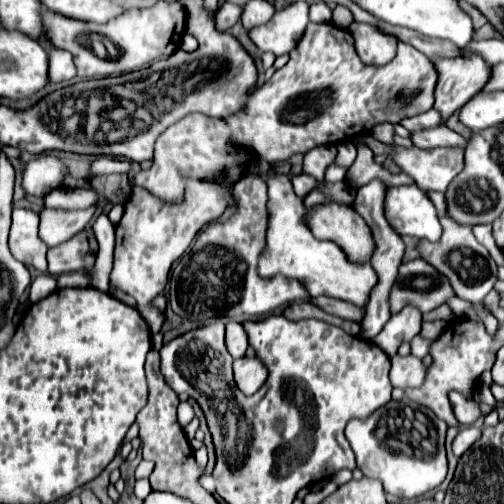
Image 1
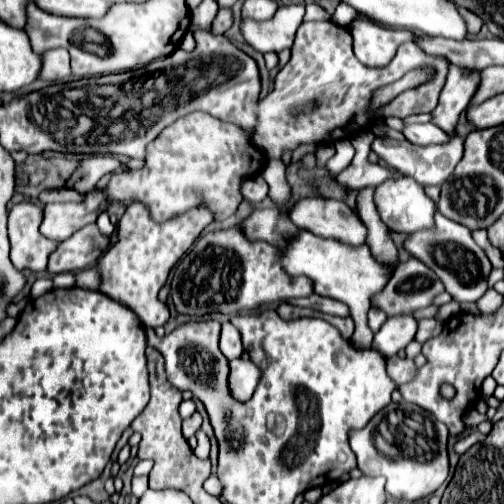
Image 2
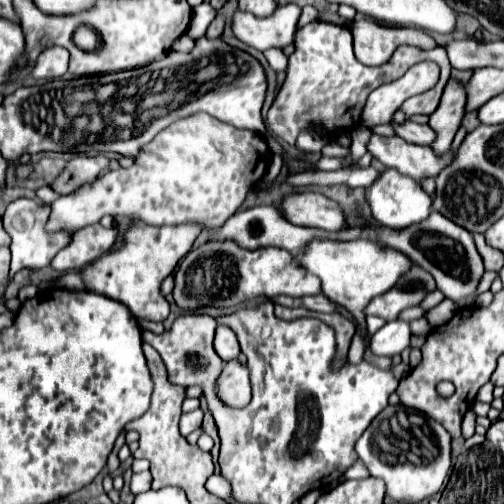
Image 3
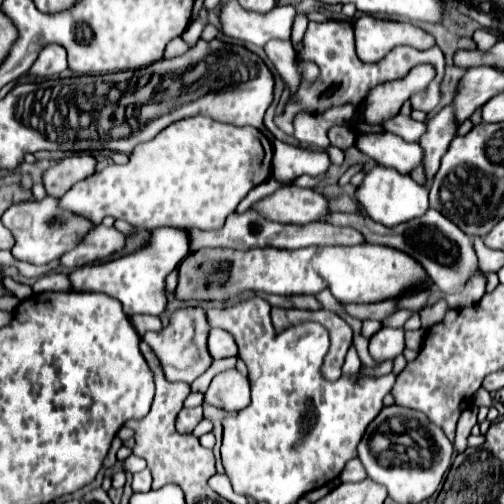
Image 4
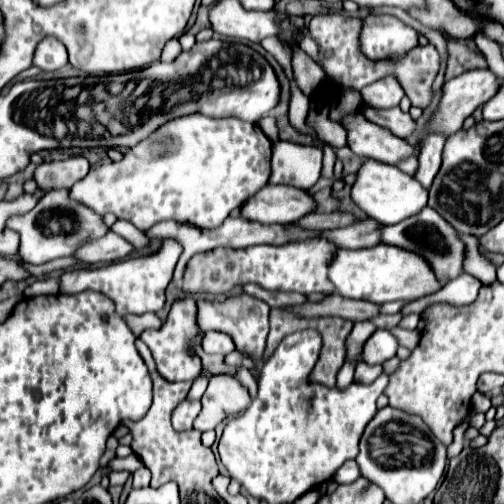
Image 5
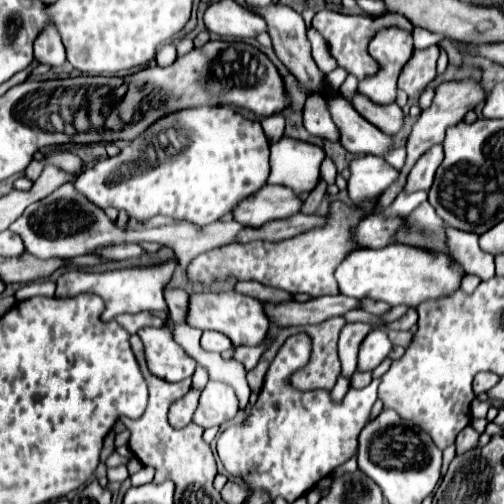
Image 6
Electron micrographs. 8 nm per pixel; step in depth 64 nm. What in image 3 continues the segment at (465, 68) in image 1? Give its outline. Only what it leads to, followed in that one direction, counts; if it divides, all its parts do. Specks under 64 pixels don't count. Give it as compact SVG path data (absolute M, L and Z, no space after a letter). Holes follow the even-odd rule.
M450 80L440 100L440 106L436 108L434 114L430 114L428 124L436 132L436 140L430 144L430 148L436 152L436 156L448 152L454 140L454 134L464 116L464 104L466 104L464 94L466 94L464 86L460 86L456 80Z

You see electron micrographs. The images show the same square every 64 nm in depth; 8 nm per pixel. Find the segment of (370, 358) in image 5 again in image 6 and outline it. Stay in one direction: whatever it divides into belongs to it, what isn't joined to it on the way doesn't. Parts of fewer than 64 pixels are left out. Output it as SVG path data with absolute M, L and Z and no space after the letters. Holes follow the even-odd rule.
M383 328L373 329L360 344L358 352L358 372L368 372L374 370L392 350L392 342L388 340Z

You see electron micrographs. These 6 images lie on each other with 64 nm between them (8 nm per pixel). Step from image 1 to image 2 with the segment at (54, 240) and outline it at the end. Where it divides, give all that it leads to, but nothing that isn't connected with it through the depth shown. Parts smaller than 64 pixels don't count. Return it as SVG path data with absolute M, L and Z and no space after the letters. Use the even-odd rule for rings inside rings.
M192 112L164 128L160 136L148 144L146 160L140 170L112 174L104 190L86 192L82 202L46 204L40 232L52 240L66 240L76 230L96 222L96 218L106 212L112 202L120 202L124 208L140 202L148 208L156 222L170 220L172 216L204 204L212 208L214 222L222 222L230 218L244 200L244 196L240 196L240 184L248 180L248 176L260 174L266 162L266 154L252 144L246 130L210 114Z

